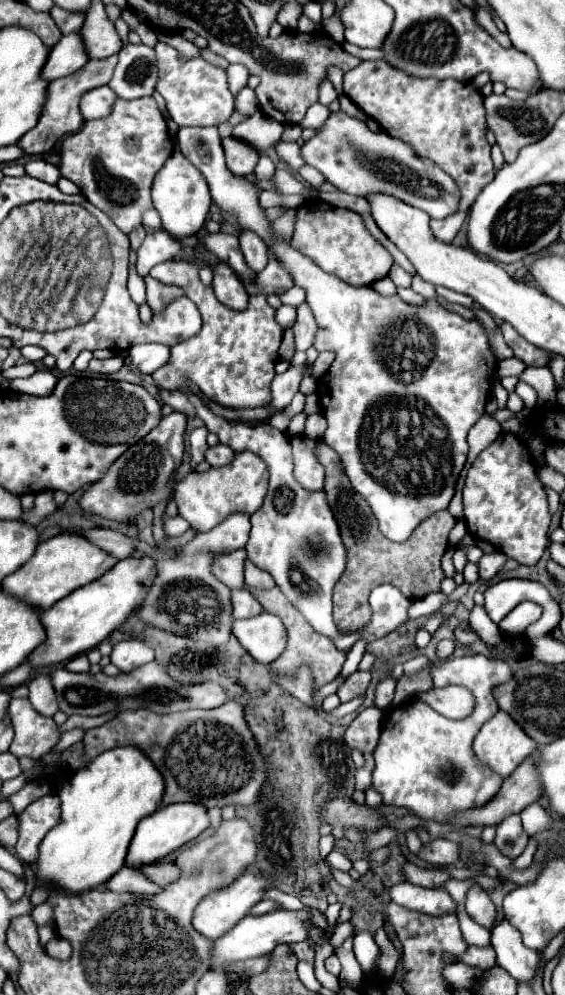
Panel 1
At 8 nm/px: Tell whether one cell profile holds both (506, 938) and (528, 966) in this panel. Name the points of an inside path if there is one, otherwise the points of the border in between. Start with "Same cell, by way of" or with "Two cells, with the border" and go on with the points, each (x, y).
Same cell, by way of (510, 959)

